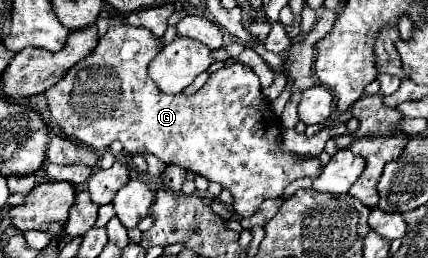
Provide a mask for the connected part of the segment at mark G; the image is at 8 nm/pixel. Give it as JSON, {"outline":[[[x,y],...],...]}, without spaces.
{"outline":[[[110,24],[108,32],[100,38],[96,50],[74,64],[66,76],[44,92],[48,108],[56,124],[76,140],[92,146],[94,150],[106,150],[114,140],[120,140],[126,152],[148,150],[164,164],[178,164],[194,174],[208,178],[210,182],[220,182],[234,196],[234,210],[240,216],[252,216],[260,204],[268,198],[280,198],[284,188],[298,178],[318,178],[322,174],[322,164],[318,156],[298,156],[282,150],[282,124],[274,116],[270,104],[262,96],[260,80],[254,70],[246,64],[232,64],[230,68],[220,68],[210,74],[206,84],[194,94],[162,94],[146,72],[150,58],[158,54],[162,42],[146,28],[132,28],[124,24]]]}

